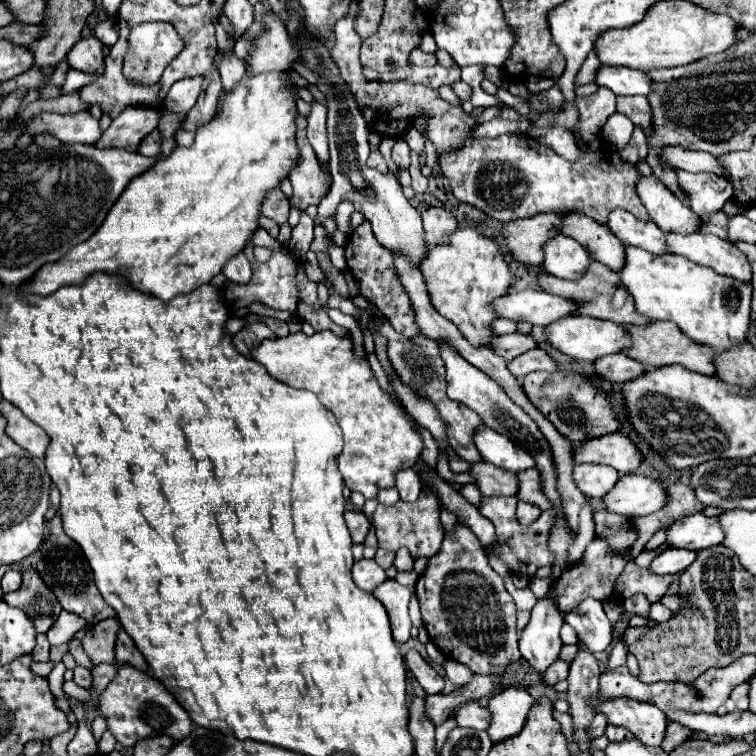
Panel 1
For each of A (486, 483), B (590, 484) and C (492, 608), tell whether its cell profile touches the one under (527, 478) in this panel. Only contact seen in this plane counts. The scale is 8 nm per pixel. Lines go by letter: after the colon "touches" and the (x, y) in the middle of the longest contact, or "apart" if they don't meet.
A: touches (518, 484)
B: apart
C: apart

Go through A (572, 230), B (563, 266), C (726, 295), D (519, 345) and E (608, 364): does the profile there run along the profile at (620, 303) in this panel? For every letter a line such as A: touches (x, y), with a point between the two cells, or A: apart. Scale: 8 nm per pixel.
A: touches (604, 265)
B: touches (568, 279)
C: touches (632, 299)
D: apart
E: apart

